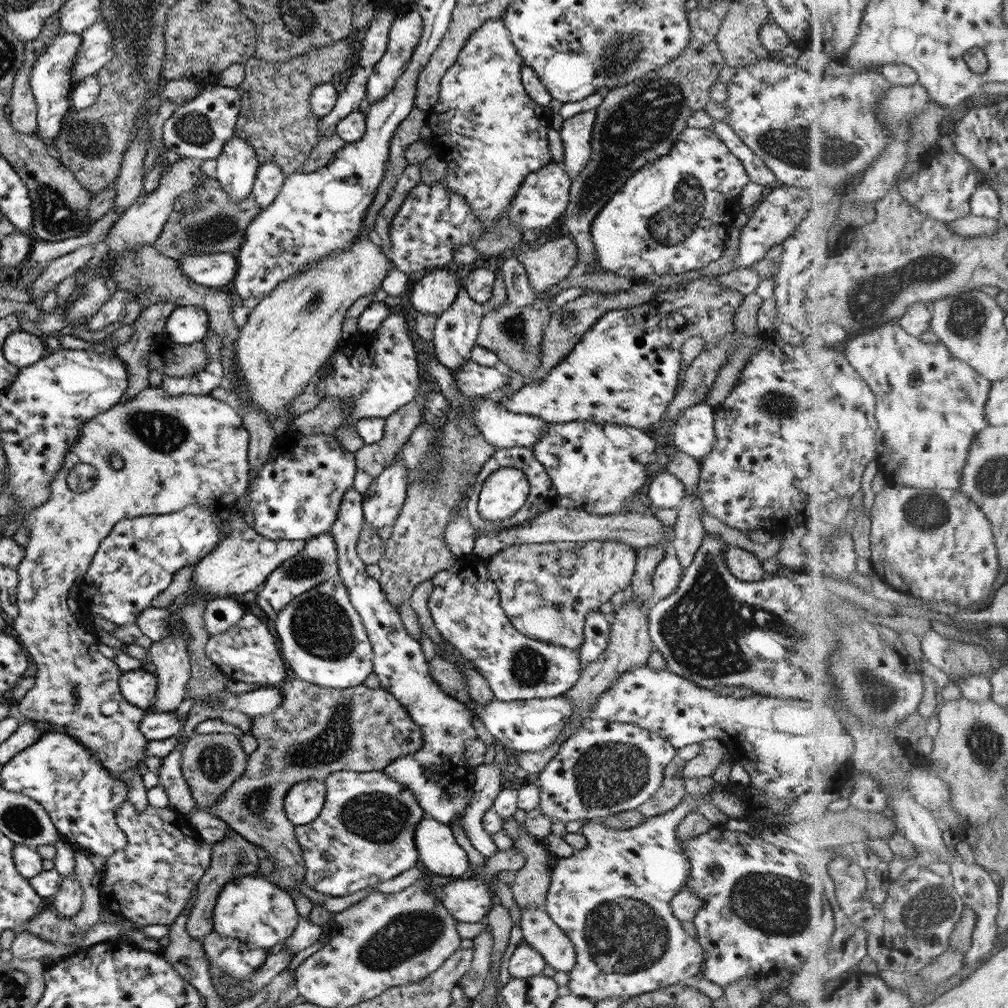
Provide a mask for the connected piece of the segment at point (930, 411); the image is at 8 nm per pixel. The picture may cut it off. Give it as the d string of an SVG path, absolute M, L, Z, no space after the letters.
M897 321L872 328L868 332L855 333L841 348L849 362L874 390L878 400L876 460L889 484L911 488L959 489L970 445L990 425L986 403L993 382L970 364L959 360L943 343L923 342L919 337L909 334Z

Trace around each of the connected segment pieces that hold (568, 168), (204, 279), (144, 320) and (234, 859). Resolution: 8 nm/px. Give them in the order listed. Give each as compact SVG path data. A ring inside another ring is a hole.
M595 110L586 111L565 119L558 131L563 143L563 160L560 164L570 180L579 175L591 157L590 137L593 122Z
M214 253L181 255L177 258L180 271L193 282L213 289L225 288L236 273L235 254Z
M156 302L144 308L133 323L133 334L126 343L114 348L126 368L128 385L121 403L148 386L147 355L156 336L162 334L165 321L176 307L174 302Z
M233 831L225 835L210 847L210 863L207 871L196 884L194 905L188 914L184 929L195 940L200 940L212 931L212 912L219 891L224 883L241 875L255 874L259 870L258 858L253 845L246 841L239 833Z

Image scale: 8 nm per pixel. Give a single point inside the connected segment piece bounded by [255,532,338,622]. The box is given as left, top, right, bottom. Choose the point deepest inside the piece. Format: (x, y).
(315, 563)

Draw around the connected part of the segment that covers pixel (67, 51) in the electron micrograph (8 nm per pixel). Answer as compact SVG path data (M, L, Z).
M63 33L52 36L39 58L34 61L29 75L28 81L34 96L37 124L34 136L45 144L47 151L53 157L55 154L53 153L51 141L57 137L61 119L64 118L65 112L70 109L69 94L74 84L71 80L71 69L77 50L79 50L79 45L80 33Z

